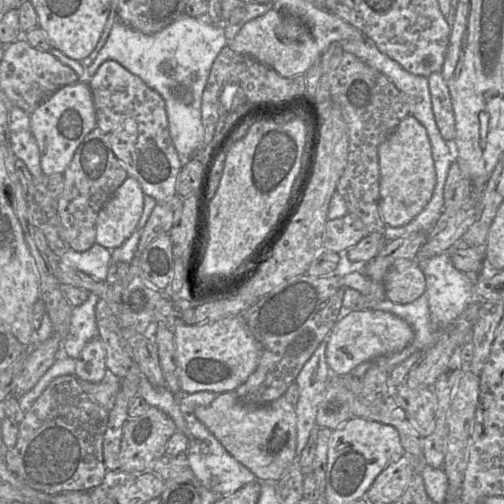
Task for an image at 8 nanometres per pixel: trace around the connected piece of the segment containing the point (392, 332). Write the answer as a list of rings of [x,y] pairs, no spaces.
[[[375,309],[345,310],[328,334],[326,361],[333,375],[348,375],[362,362],[401,351],[413,338],[412,327],[392,313]]]

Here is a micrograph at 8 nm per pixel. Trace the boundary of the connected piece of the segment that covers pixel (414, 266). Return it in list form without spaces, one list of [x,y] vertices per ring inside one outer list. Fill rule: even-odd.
[[[397,259],[383,280],[387,299],[394,303],[410,303],[426,292],[422,266],[416,260]]]

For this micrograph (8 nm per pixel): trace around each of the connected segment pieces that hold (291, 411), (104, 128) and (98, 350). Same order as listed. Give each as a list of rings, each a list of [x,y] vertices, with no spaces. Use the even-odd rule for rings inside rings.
[[[234,391],[222,392],[209,405],[196,407],[194,414],[237,461],[255,474],[256,480],[276,484],[286,467],[298,460],[295,406],[284,395],[266,405],[252,405],[242,402]]]
[[[107,60],[100,65],[90,79],[89,86],[95,106],[97,127],[107,137],[109,146],[128,176],[135,178],[144,194],[153,197],[157,202],[175,196],[177,176],[184,161],[181,160],[169,134],[166,106],[162,96],[114,60]]]
[[[96,337],[84,346],[76,359],[75,376],[83,381],[99,383],[106,372],[105,349],[101,340]]]

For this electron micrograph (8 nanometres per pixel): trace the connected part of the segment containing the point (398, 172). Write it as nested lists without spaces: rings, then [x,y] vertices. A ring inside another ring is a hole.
[[[406,116],[379,145],[378,164],[380,170],[379,211],[381,218],[386,226],[400,227],[406,225],[427,205],[436,183],[431,143],[426,128],[414,116]]]

